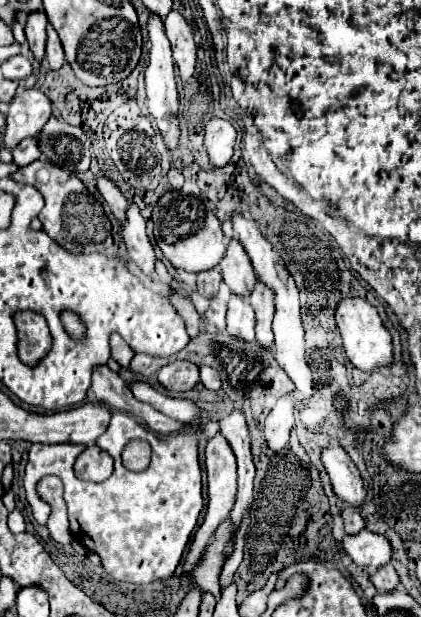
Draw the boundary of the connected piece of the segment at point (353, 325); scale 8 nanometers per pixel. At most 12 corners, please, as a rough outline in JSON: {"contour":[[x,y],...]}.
{"contour":[[362,298],[336,308],[350,362],[390,368],[392,336]]}

